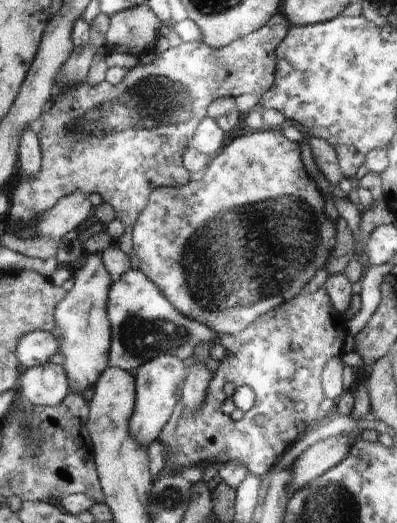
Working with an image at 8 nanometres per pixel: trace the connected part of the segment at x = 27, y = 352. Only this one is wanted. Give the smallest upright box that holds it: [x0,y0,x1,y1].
[17,331,58,369]

